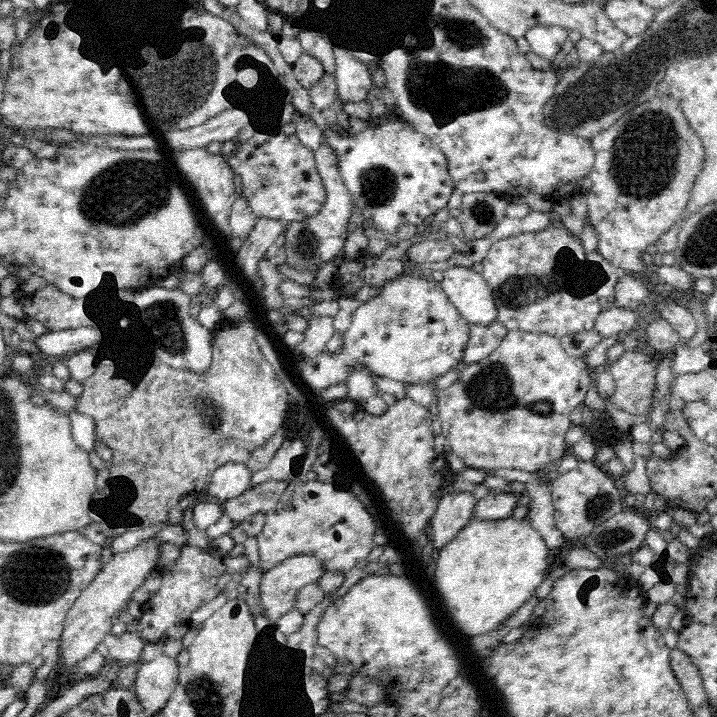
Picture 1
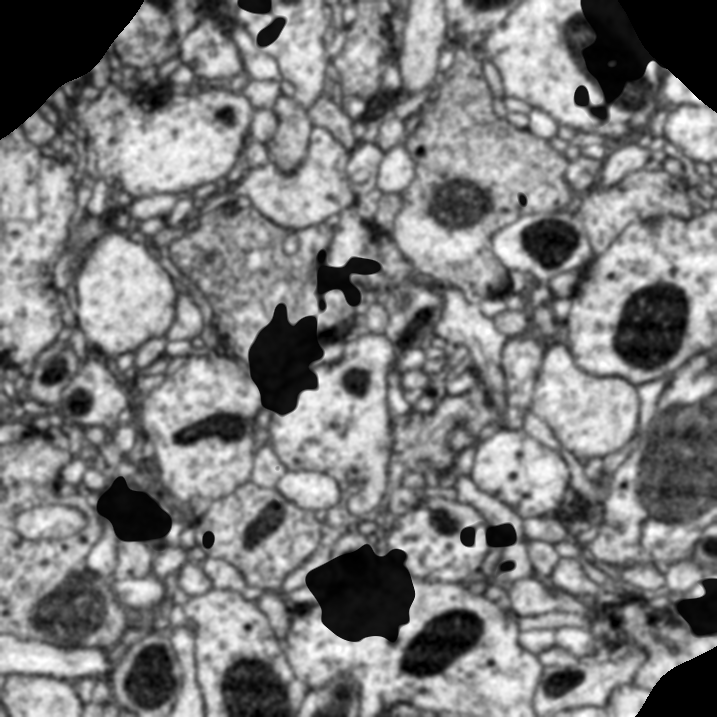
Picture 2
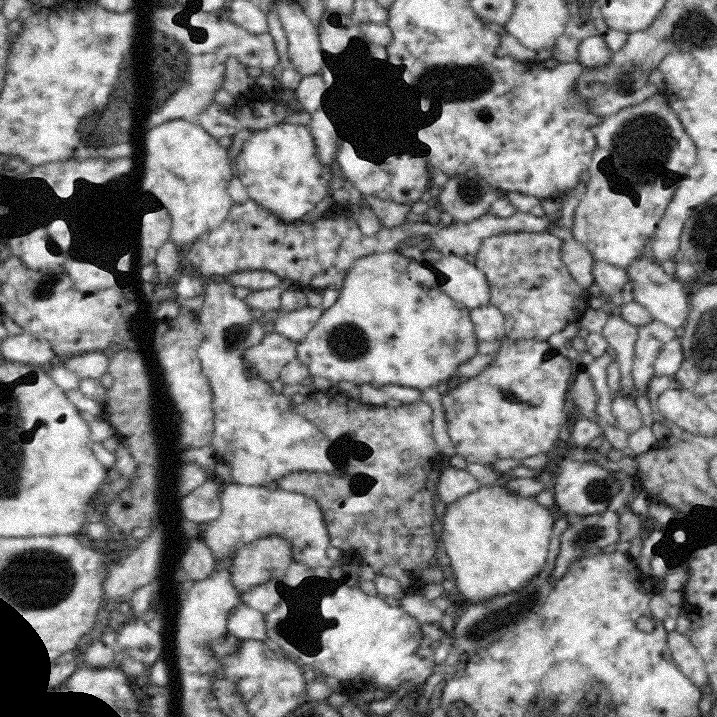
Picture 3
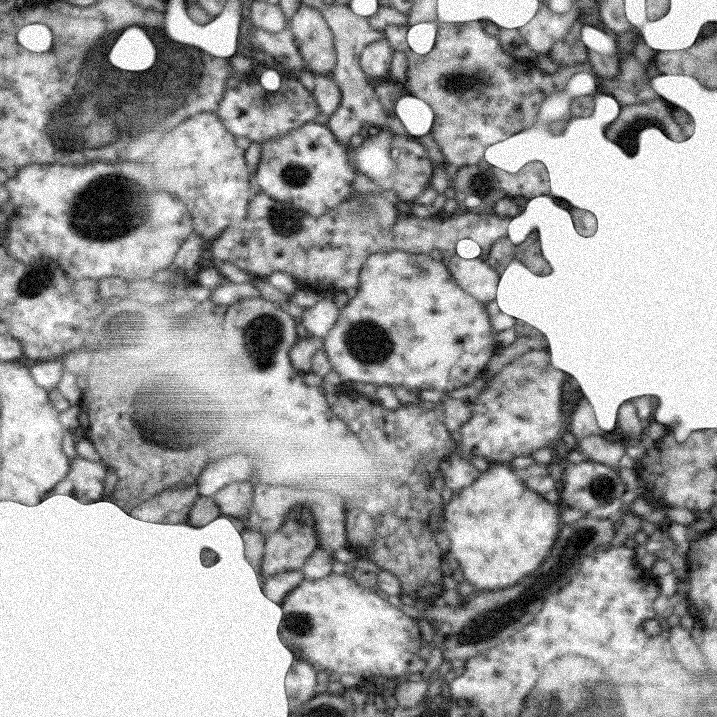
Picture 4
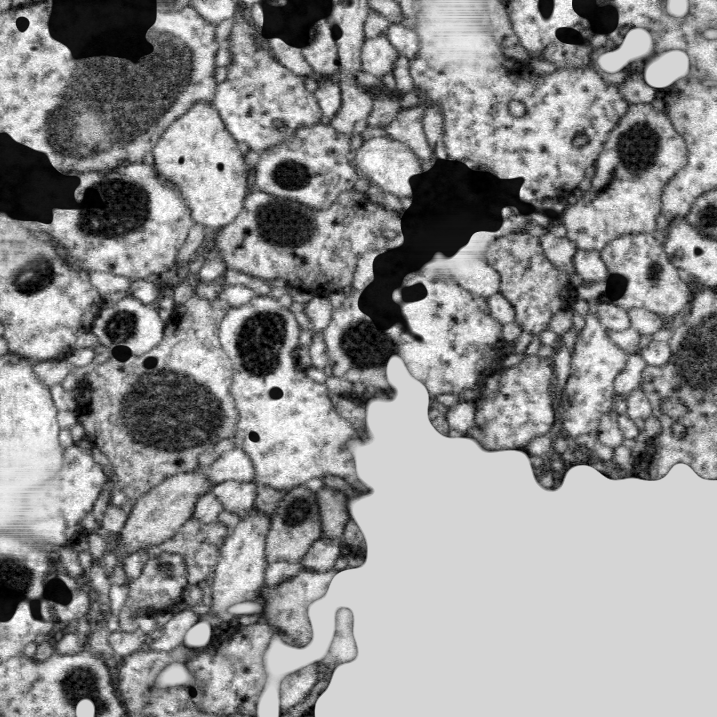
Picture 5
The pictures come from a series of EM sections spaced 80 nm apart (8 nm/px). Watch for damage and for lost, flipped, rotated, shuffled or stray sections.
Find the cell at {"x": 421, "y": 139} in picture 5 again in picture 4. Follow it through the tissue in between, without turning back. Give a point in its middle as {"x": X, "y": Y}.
{"x": 350, "y": 25}

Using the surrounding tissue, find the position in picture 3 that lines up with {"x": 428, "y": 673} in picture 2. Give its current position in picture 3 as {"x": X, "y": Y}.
{"x": 485, "y": 67}

